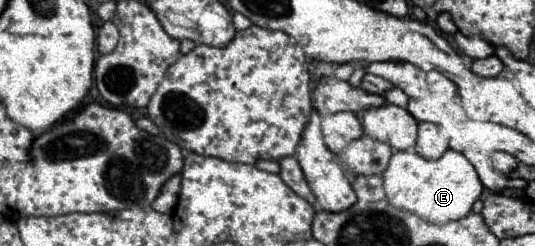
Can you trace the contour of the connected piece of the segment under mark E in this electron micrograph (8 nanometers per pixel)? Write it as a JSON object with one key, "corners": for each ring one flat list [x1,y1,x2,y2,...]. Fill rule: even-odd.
{"corners":[[395,151,391,155,389,167,383,173,383,187,387,201,393,207,415,213,435,225,445,225,467,217,483,191,475,167,457,151,445,151,435,161,429,161,413,151]]}

